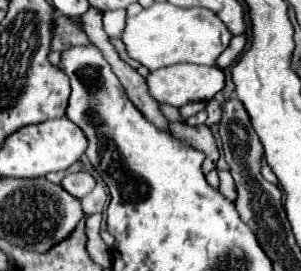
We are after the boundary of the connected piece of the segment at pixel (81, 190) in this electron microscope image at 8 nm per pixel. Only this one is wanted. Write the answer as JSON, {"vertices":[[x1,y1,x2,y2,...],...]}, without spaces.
{"vertices":[[80,171,80,173,66,175,60,185,62,185,70,195,82,199,84,195,88,195,88,193,94,189,96,181,94,181,94,177,92,177,90,173,82,173,82,171]]}

